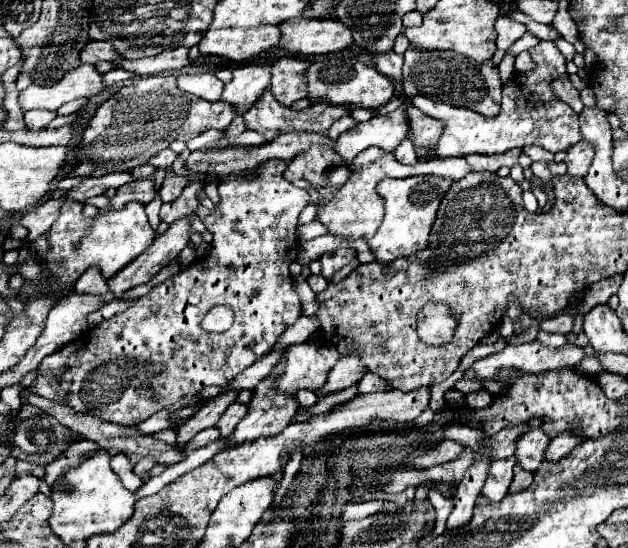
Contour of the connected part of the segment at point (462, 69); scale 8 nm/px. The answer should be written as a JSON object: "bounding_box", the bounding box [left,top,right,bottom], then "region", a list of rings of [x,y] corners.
{"bounding_box":[403,46,501,116],"region":[[[409,46],[403,64],[403,92],[407,98],[427,96],[451,106],[467,106],[483,116],[497,116],[501,104],[501,76],[491,60],[475,62],[453,52],[419,52]]]}

